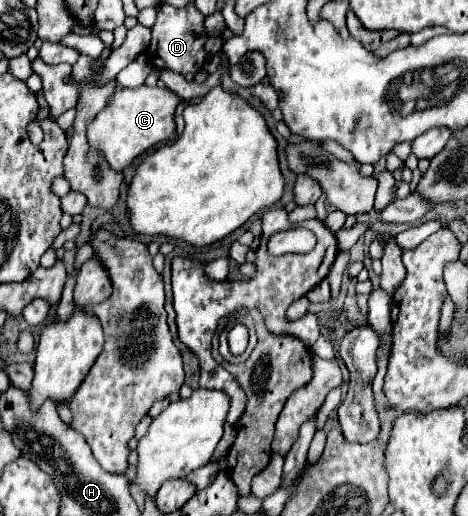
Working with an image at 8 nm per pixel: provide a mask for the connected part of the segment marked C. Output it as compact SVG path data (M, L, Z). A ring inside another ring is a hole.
M139 86L139 88L123 88L115 90L109 104L89 122L87 126L87 142L97 154L101 154L113 170L123 170L129 166L139 154L147 148L171 140L175 136L175 120L173 112L181 98L161 86Z

